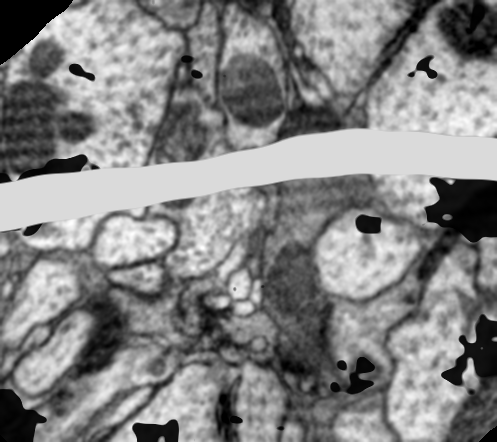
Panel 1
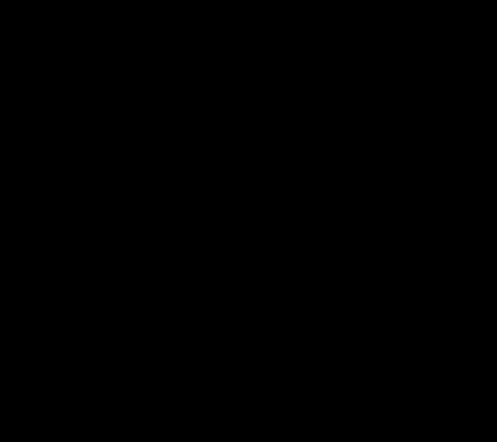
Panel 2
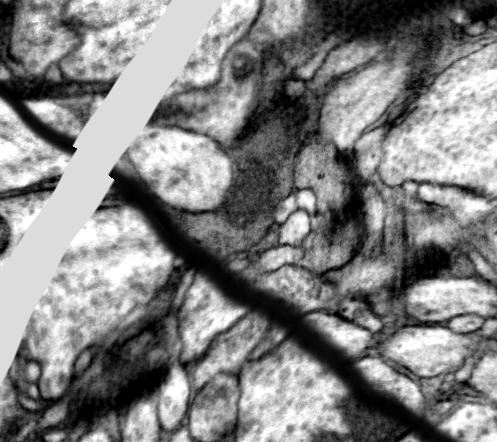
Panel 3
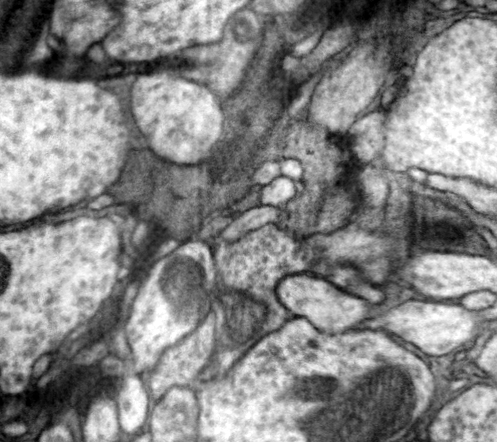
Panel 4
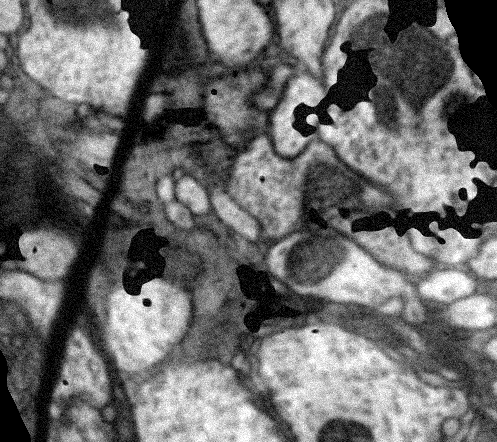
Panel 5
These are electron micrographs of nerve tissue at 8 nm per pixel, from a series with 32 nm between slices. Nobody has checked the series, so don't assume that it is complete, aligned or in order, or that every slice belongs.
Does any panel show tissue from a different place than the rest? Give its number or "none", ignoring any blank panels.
none

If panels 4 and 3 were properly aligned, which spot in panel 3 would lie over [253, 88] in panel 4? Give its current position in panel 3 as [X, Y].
[257, 124]

